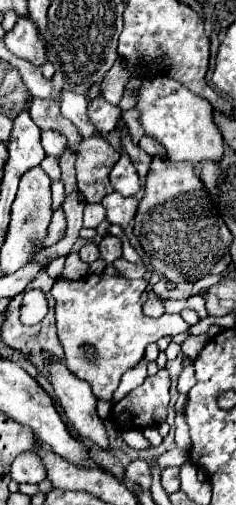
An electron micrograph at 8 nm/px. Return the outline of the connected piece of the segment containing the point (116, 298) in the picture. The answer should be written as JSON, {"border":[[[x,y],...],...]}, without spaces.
{"border":[[[85,275],[79,281],[67,281],[63,277],[57,279],[53,285],[51,295],[55,297],[55,317],[57,317],[57,333],[59,341],[65,349],[65,363],[67,369],[73,371],[79,379],[87,381],[93,387],[93,393],[103,399],[111,401],[115,389],[119,387],[121,375],[133,369],[145,353],[145,347],[165,335],[177,335],[187,331],[187,323],[179,315],[163,315],[163,319],[149,319],[143,315],[141,309],[141,293],[149,285],[147,279],[125,279],[125,277],[109,277],[109,275]]]}

